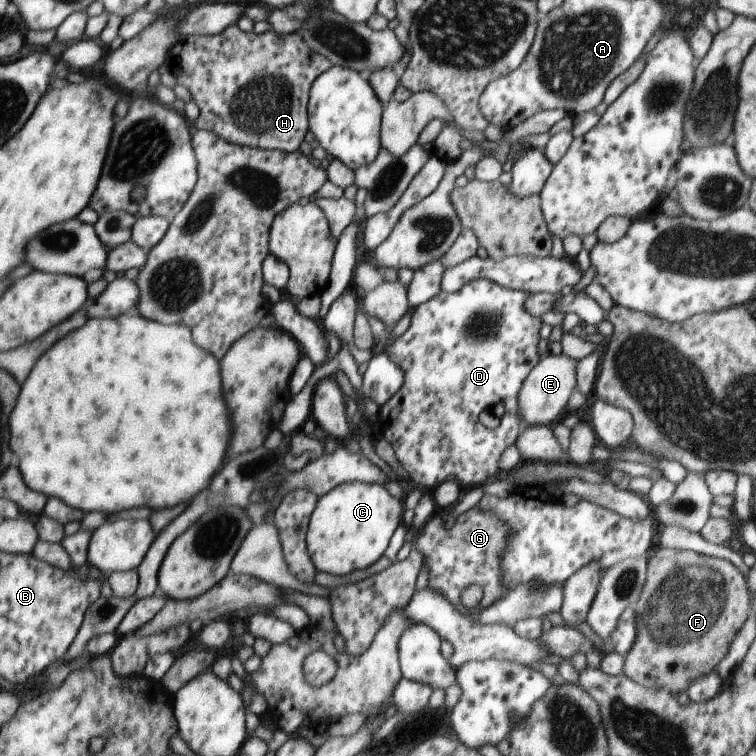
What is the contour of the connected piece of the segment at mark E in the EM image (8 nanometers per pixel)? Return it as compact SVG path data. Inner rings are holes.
M565 354L544 355L542 362L530 372L529 378L522 383L519 395L520 409L522 410L523 426L552 425L553 420L563 412L571 392L577 388L576 367L578 362L571 360Z

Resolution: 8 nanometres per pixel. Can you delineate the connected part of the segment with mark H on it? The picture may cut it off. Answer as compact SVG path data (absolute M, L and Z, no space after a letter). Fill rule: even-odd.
M236 24L227 26L221 34L186 36L183 44L177 46L179 54L175 58L172 72L177 83L188 89L192 100L198 105L200 114L192 123L198 130L214 132L223 140L231 144L269 149L291 153L297 150L305 132L307 132L307 92L311 83L322 72L331 68L331 61L327 57L319 56L295 32L289 36L279 36L273 30L255 34L252 31L241 31Z

